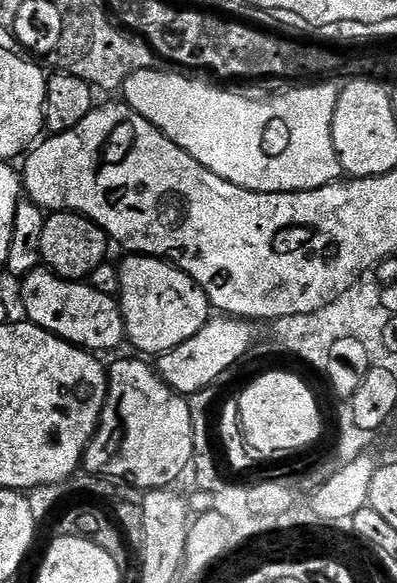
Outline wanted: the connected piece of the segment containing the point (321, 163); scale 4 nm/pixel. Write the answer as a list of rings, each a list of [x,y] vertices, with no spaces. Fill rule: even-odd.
[[[138,71],[124,81],[122,98],[141,117],[145,117],[157,130],[165,133],[193,161],[205,165],[217,177],[250,191],[281,193],[282,191],[312,191],[336,182],[340,178],[339,158],[333,145],[331,126],[333,113],[337,109],[337,97],[341,90],[335,81],[315,81],[312,87],[295,85],[284,95],[271,95],[268,99],[250,99],[235,91],[222,91],[210,87],[199,79],[187,75],[170,75],[167,71]]]

